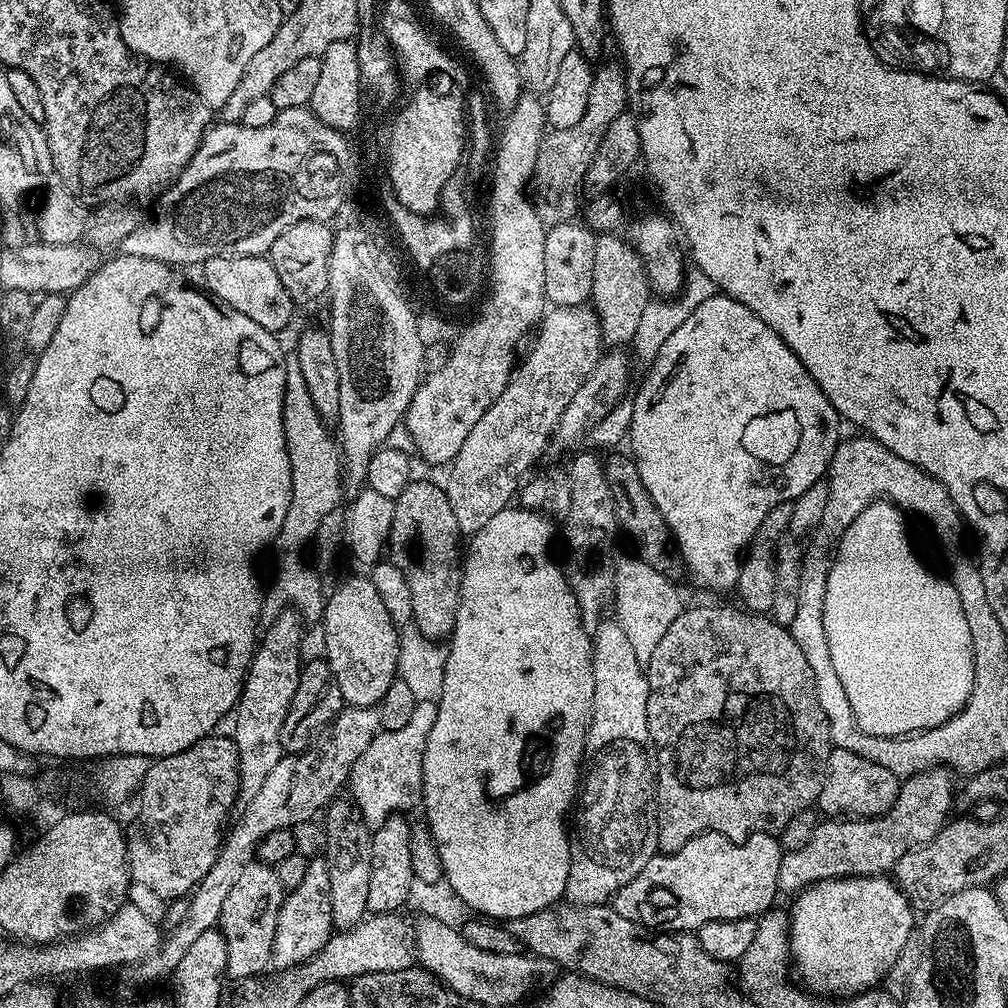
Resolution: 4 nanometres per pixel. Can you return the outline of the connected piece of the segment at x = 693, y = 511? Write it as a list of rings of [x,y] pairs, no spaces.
[[[723,294],[706,298],[706,302],[702,302],[702,306],[698,306],[698,310],[694,310],[694,314],[690,314],[690,318],[686,318],[686,322],[682,322],[682,326],[678,326],[678,330],[674,330],[670,338],[666,338],[666,342],[662,342],[658,354],[647,365],[645,372],[648,373],[645,374],[640,389],[636,396],[631,397],[632,425],[628,431],[628,440],[632,444],[630,456],[638,466],[638,474],[642,474],[642,486],[650,490],[654,506],[662,510],[662,518],[666,518],[675,547],[680,547],[678,555],[690,576],[692,572],[698,583],[705,584],[716,592],[724,592],[727,588],[728,591],[735,589],[742,553],[754,538],[758,526],[762,526],[762,518],[766,518],[766,514],[770,514],[774,506],[796,500],[806,494],[806,490],[810,490],[814,482],[825,479],[828,463],[832,461],[836,445],[842,439],[840,415],[834,410],[826,394],[822,394],[818,382],[810,378],[806,366],[802,366],[800,359],[790,350],[790,346],[786,346],[786,342],[782,342],[777,332],[770,330],[770,326],[766,326],[766,322],[762,322],[762,318],[754,314],[754,310]]]

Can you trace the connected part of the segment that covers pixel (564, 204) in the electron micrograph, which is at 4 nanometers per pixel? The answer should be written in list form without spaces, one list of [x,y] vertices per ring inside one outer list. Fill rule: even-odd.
[[[614,62],[604,65],[601,69],[599,67],[593,73],[589,101],[581,121],[573,126],[551,129],[539,147],[535,177],[536,182],[540,184],[544,200],[549,205],[548,210],[553,221],[566,222],[575,217],[573,214],[575,210],[577,213],[580,204],[577,194],[580,194],[584,176],[598,152],[598,146],[611,123],[618,118],[618,114],[627,109],[630,100],[627,75],[623,65]]]

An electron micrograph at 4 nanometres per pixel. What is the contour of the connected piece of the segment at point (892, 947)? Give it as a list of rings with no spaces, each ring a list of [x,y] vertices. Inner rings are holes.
[[[888,874],[823,880],[811,884],[793,900],[796,901],[790,907],[790,939],[794,968],[799,979],[811,991],[825,998],[855,996],[858,992],[875,989],[888,975],[890,966],[898,962],[898,953],[914,934],[912,903],[896,885],[895,879]]]

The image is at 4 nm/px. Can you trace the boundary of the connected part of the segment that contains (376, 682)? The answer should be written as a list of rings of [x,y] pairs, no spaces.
[[[348,576],[336,589],[327,593],[324,602],[322,629],[324,628],[323,659],[327,660],[330,670],[334,670],[334,678],[338,678],[338,690],[342,690],[345,705],[353,708],[372,708],[379,705],[382,694],[390,690],[390,682],[397,677],[399,656],[399,640],[401,629],[392,621],[390,613],[378,590],[374,590],[374,582],[367,576]]]

